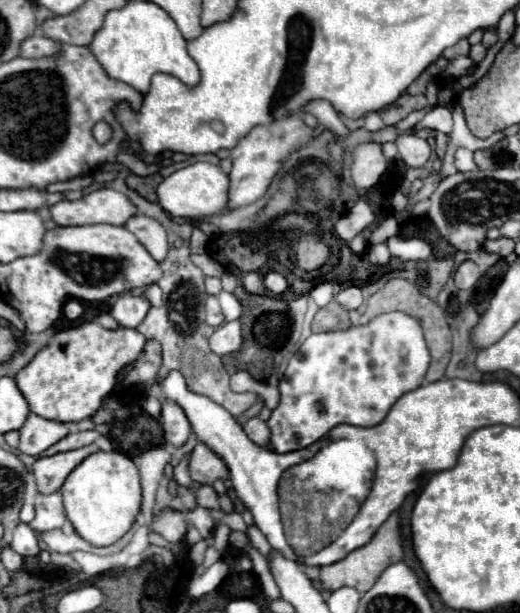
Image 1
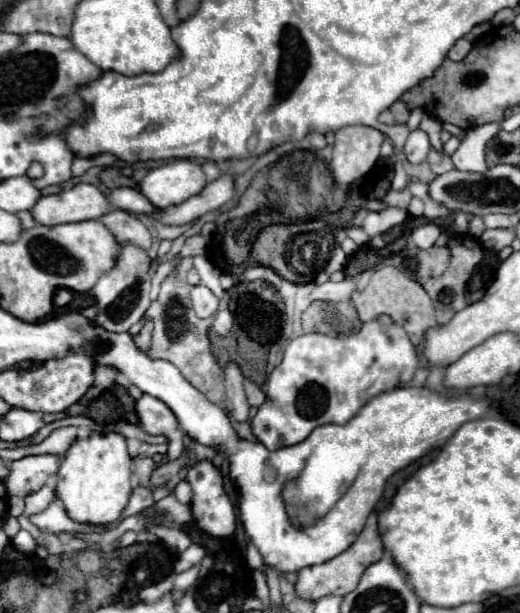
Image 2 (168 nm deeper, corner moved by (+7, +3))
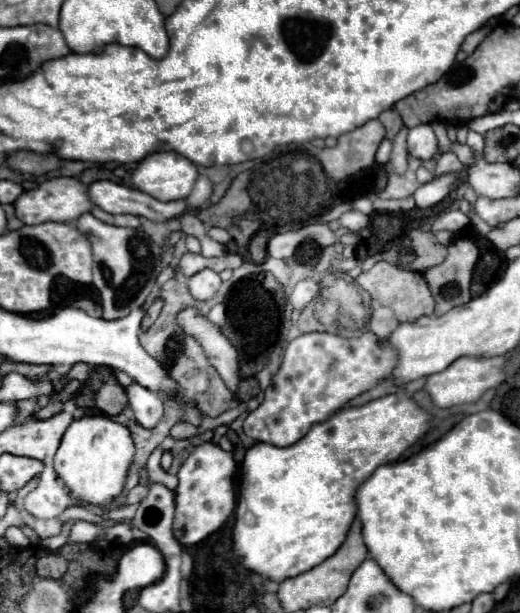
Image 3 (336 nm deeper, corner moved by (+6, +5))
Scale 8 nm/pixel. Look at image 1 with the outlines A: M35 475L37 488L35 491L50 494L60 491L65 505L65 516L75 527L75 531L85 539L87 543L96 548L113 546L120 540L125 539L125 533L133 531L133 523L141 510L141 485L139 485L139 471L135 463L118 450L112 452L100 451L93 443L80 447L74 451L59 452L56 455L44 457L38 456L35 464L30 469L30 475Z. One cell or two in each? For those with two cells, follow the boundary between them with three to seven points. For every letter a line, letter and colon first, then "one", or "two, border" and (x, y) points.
A: two, border (99, 451), (97, 450), (89, 454), (66, 477), (59, 490)

